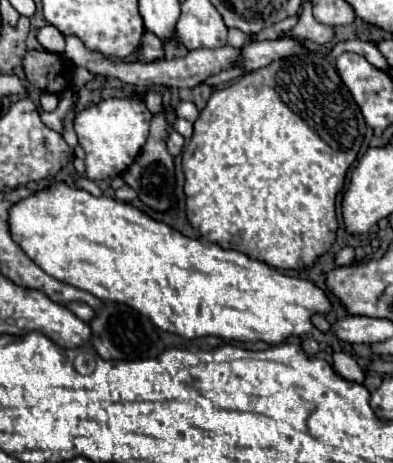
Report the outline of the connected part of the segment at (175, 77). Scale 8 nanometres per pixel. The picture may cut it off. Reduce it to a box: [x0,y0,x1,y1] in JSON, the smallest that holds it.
[65,38,239,88]

